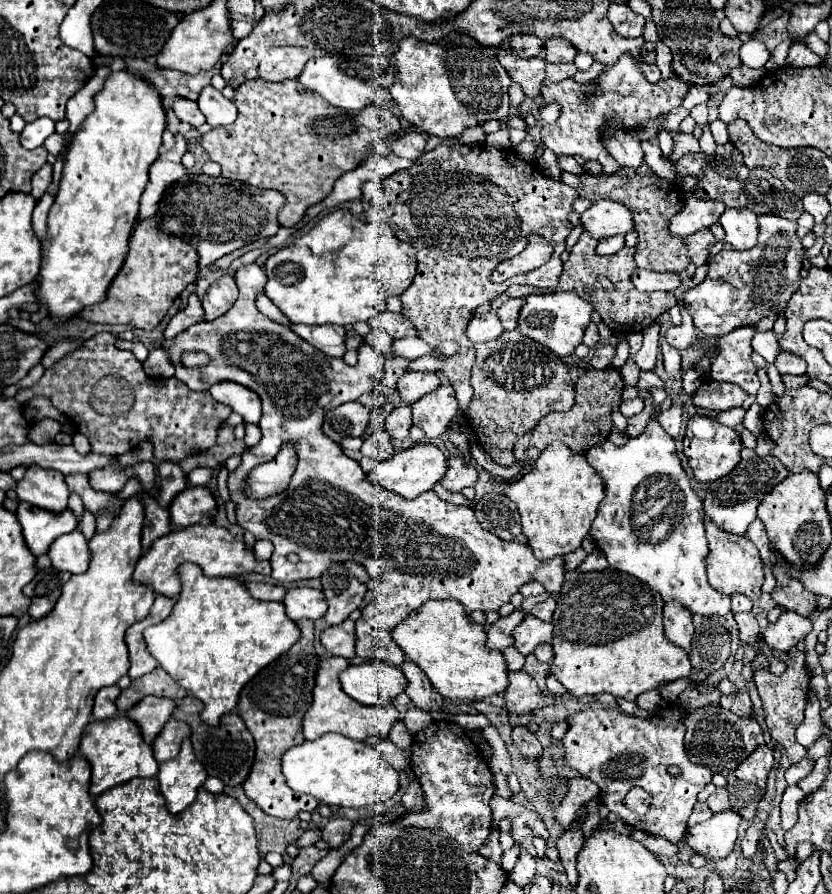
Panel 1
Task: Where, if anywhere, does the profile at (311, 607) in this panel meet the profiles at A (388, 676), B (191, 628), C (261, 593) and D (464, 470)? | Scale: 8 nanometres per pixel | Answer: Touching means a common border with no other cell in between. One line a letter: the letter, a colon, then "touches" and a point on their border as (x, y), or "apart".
A: apart
B: touches (288, 615)
C: touches (284, 594)
D: apart

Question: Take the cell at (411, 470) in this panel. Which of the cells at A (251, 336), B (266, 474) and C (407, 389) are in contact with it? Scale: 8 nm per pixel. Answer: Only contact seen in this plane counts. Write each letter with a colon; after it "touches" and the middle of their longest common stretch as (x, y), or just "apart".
A: touches (394, 492)
B: apart
C: apart

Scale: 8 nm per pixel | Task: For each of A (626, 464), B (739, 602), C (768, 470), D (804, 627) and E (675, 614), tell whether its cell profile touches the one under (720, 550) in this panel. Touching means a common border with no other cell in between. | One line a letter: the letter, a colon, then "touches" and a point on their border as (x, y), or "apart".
A: touches (705, 562)
B: touches (744, 595)
C: touches (722, 528)
D: apart
E: apart

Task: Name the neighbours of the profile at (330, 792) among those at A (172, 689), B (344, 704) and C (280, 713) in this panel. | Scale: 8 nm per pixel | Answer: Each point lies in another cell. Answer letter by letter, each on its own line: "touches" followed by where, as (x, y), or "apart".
A: apart
B: touches (337, 733)
C: touches (285, 777)

